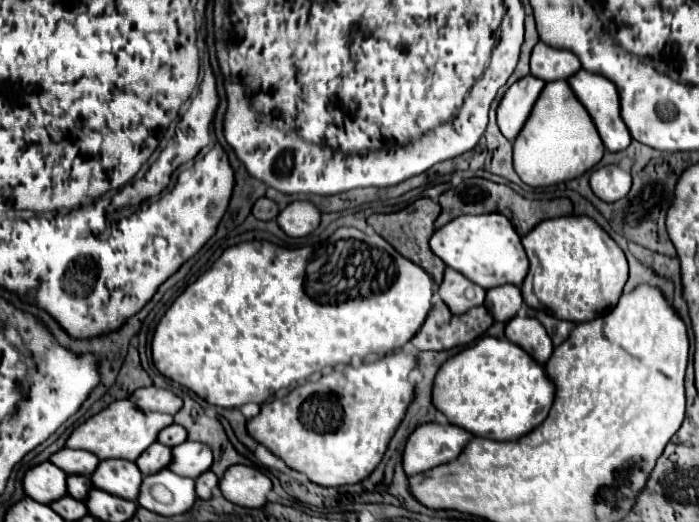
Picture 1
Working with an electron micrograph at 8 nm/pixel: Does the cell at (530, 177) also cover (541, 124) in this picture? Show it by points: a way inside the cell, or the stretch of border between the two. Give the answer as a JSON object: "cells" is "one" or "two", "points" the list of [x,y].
{"cells":"one","points":[[538,151]]}

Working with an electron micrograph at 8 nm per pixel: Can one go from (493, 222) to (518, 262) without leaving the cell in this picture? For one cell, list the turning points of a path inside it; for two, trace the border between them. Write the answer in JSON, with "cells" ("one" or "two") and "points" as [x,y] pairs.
{"cells":"one","points":[[496,244]]}

